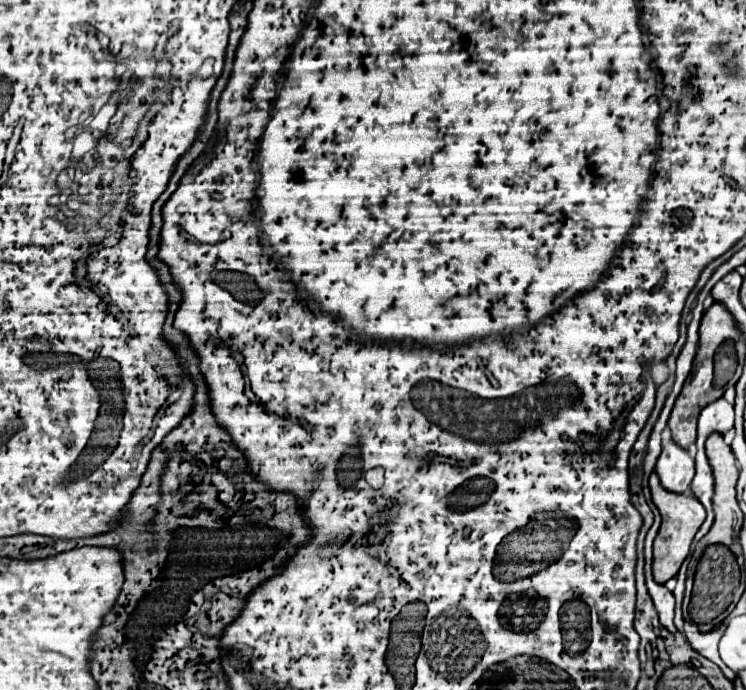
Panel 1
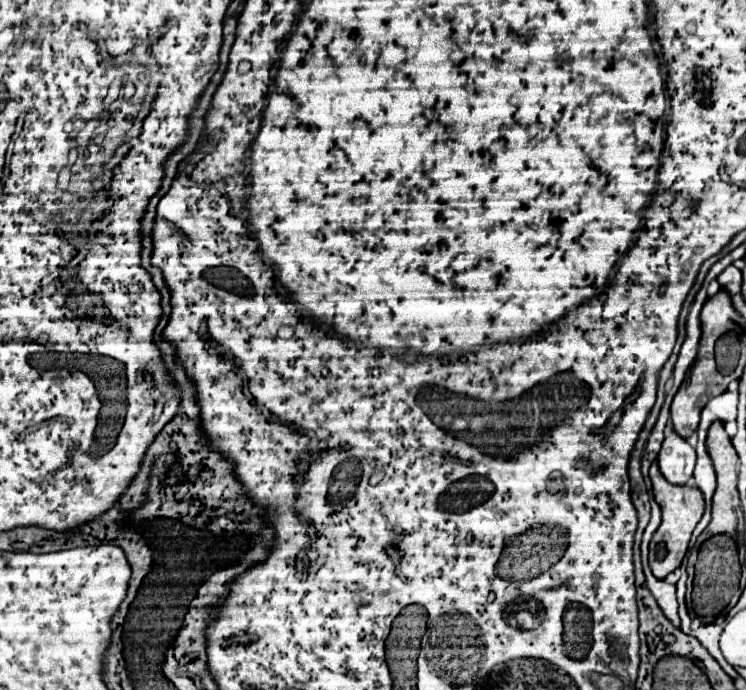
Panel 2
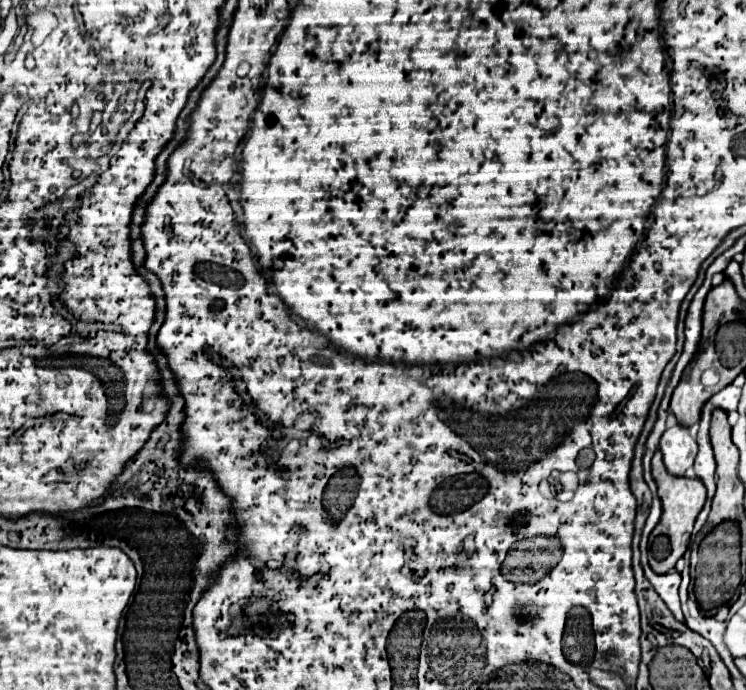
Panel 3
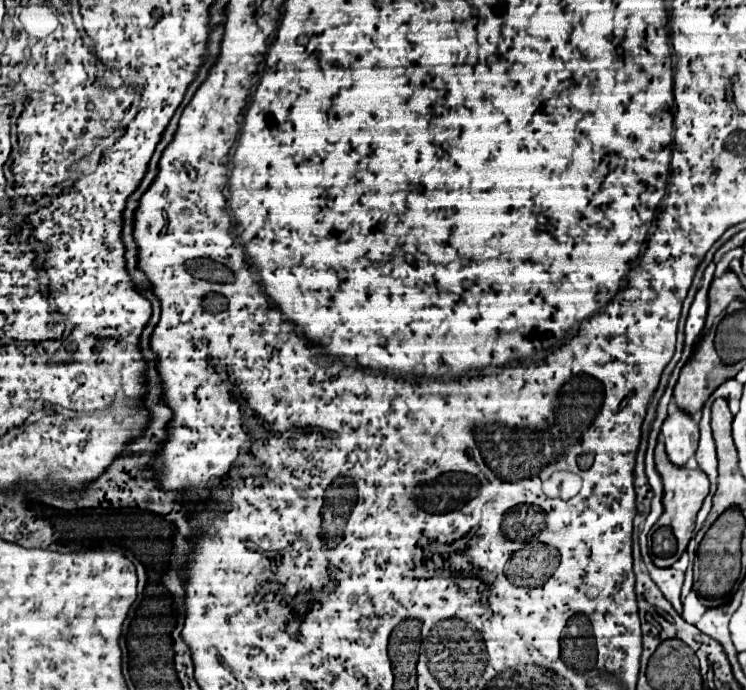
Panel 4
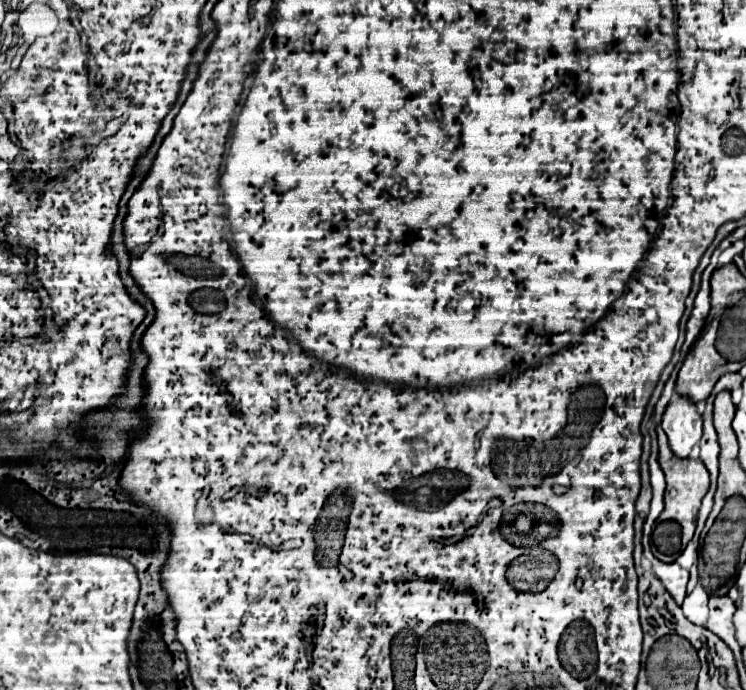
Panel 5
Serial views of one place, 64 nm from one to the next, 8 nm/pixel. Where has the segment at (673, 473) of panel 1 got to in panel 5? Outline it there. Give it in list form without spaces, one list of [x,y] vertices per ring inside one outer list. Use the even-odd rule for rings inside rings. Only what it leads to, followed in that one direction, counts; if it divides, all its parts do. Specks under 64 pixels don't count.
[[[674,396],[662,418],[662,430],[668,436],[670,450],[676,458],[688,458],[690,450],[702,436],[702,416],[696,406],[682,396]]]

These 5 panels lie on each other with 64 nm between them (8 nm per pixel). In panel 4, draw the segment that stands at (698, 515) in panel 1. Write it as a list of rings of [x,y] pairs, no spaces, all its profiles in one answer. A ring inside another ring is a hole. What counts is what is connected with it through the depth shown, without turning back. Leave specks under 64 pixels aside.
[[[662,442],[656,444],[654,464],[656,464],[656,472],[660,474],[662,484],[664,484],[664,498],[662,498],[664,511],[662,516],[660,516],[660,520],[658,520],[653,527],[670,528],[672,534],[676,536],[676,554],[668,557],[652,556],[652,562],[654,562],[656,566],[666,568],[666,566],[672,566],[672,564],[682,556],[682,552],[686,550],[686,546],[688,546],[690,540],[693,538],[696,515],[698,514],[698,510],[702,508],[704,498],[708,496],[710,484],[708,484],[708,478],[704,476],[704,472],[698,470],[698,468],[696,468],[696,470],[690,470],[690,468],[672,466],[672,464],[668,462],[668,456],[666,456],[666,452],[664,452],[664,444],[662,444]]]

